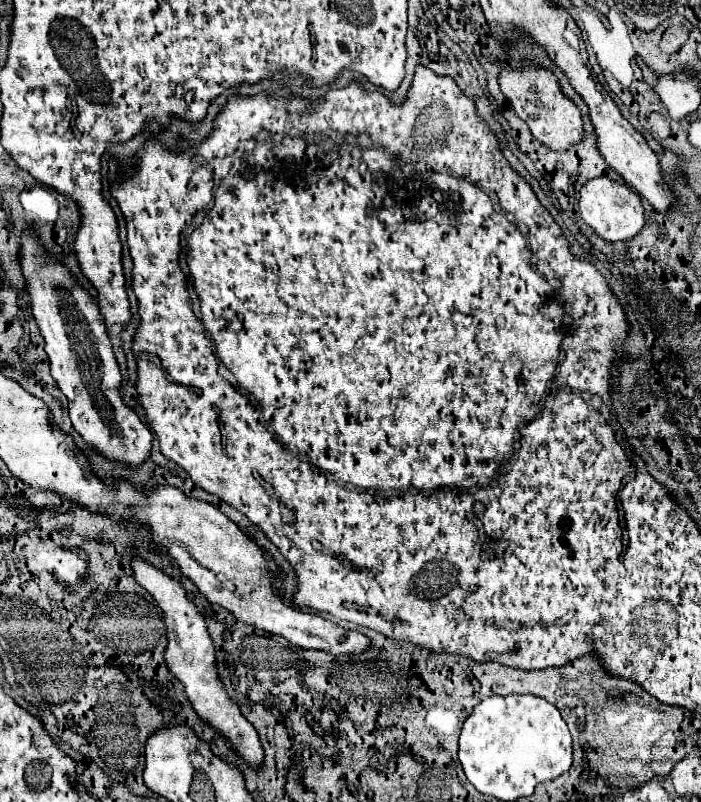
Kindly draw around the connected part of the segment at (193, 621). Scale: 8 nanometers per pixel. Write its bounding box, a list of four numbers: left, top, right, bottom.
[133,558,263,766]

